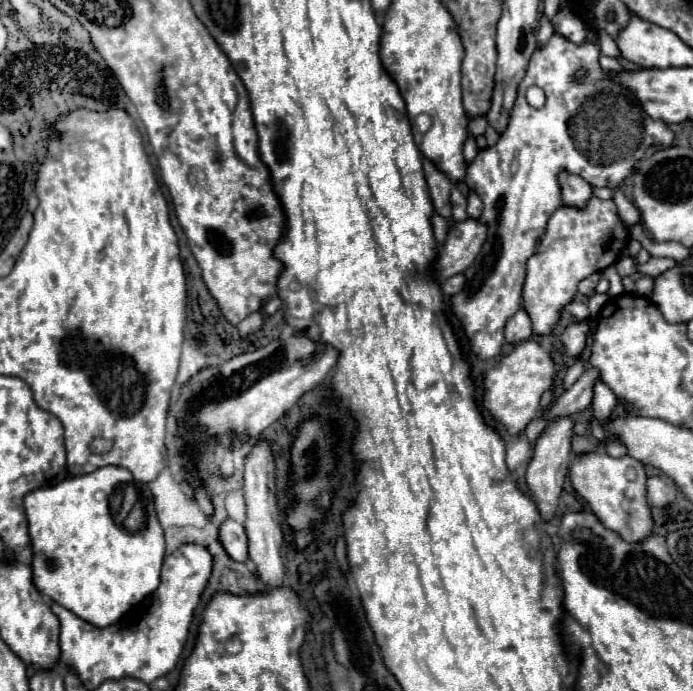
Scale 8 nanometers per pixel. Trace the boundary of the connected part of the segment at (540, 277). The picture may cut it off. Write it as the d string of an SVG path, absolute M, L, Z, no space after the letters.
M591 196L587 200L587 204L581 208L567 206L567 204L559 206L555 210L555 214L549 218L547 230L545 230L535 254L527 260L527 278L525 278L525 286L523 286L523 308L531 316L533 332L549 334L553 330L553 326L559 322L561 308L565 304L569 304L573 300L573 296L577 294L577 284L583 278L587 278L595 272L603 272L607 266L615 264L617 258L621 256L621 250L625 250L627 240L629 240L629 230L627 230L625 222L621 220L613 200L603 200L603 198Z

